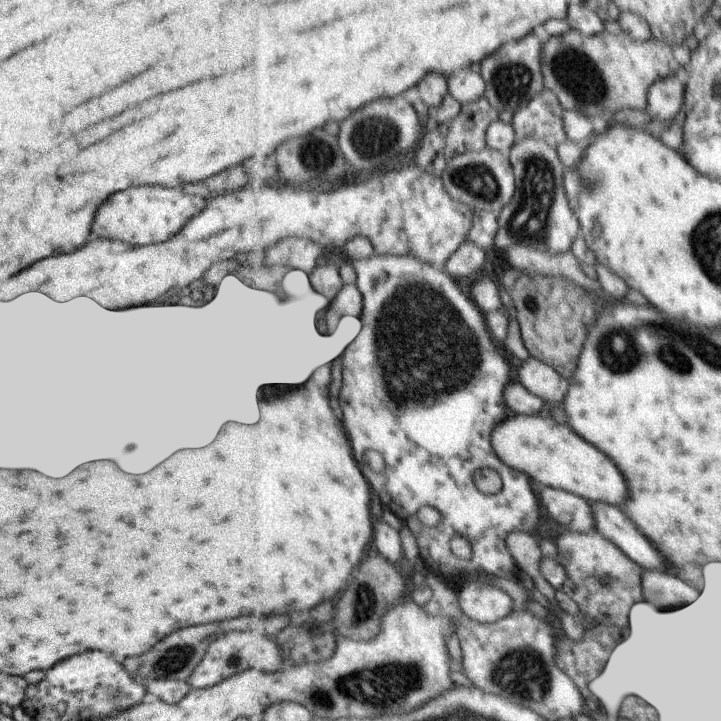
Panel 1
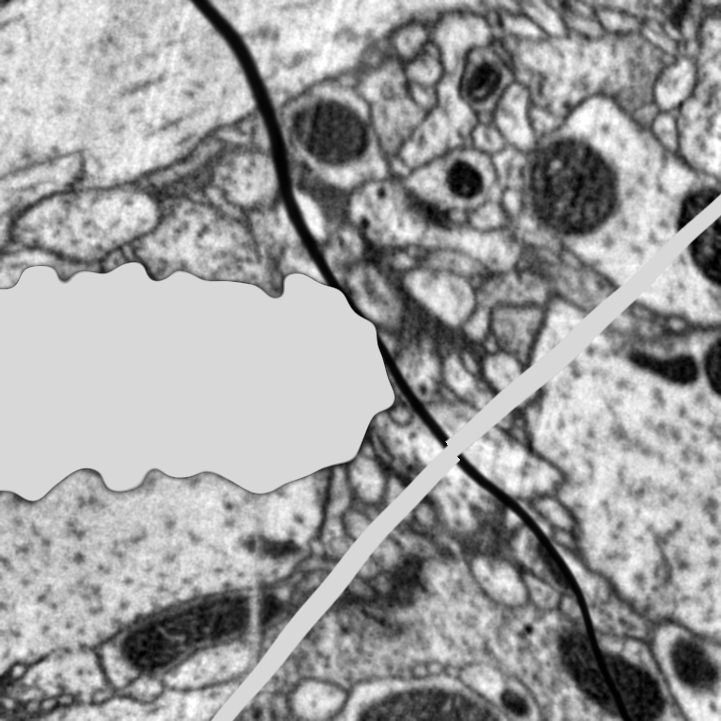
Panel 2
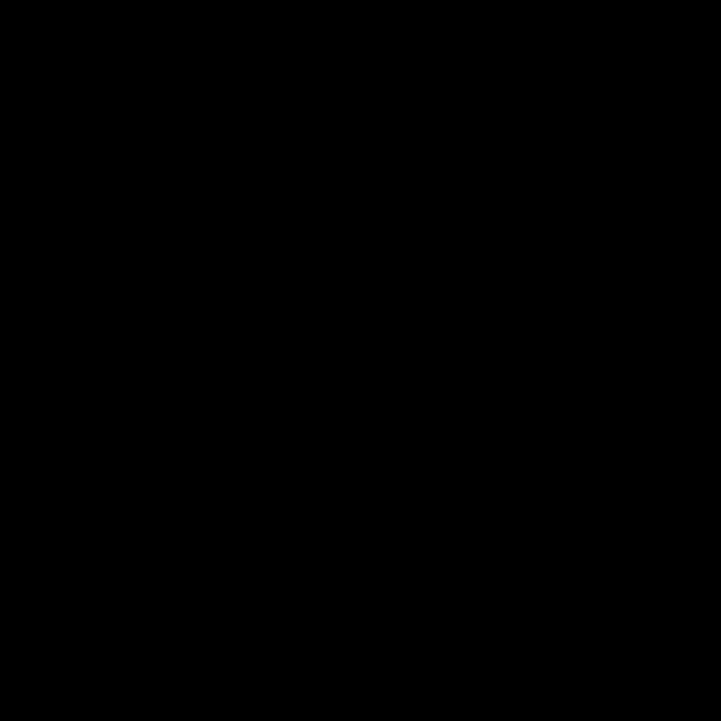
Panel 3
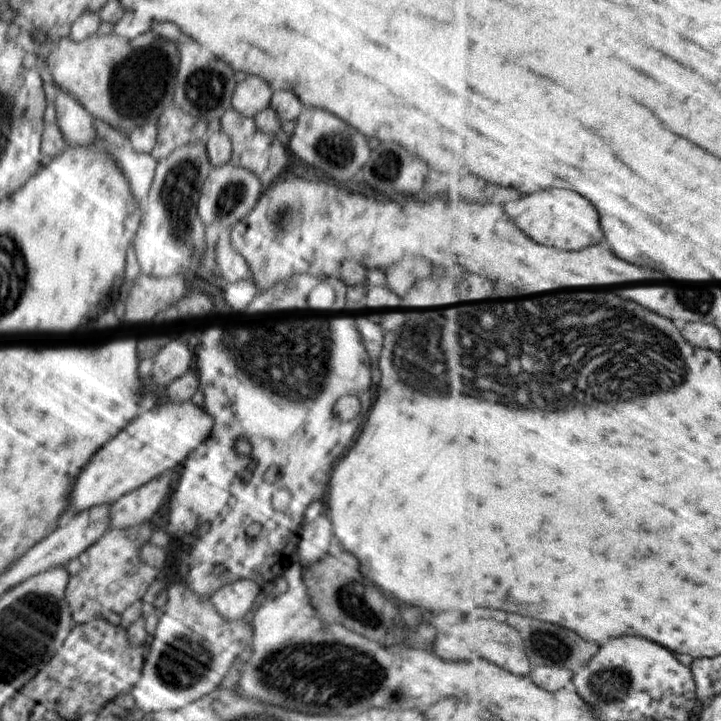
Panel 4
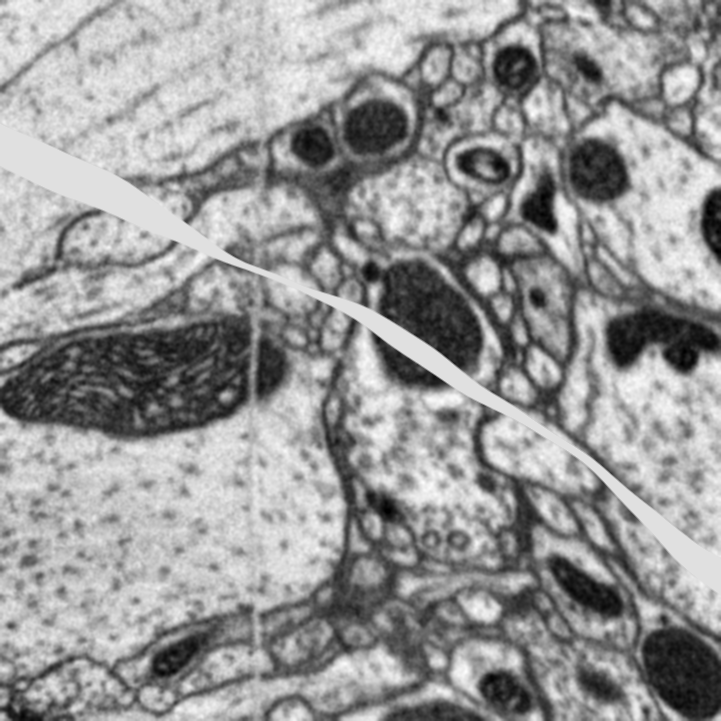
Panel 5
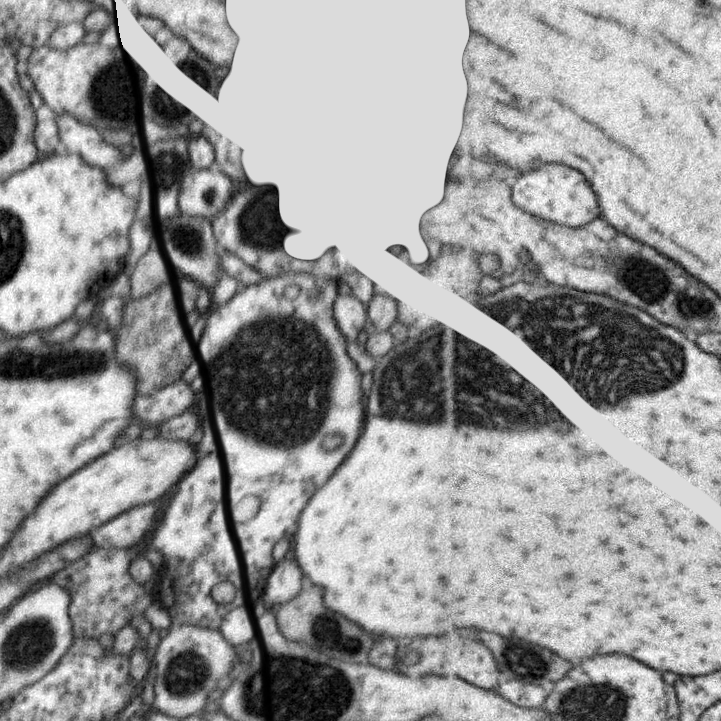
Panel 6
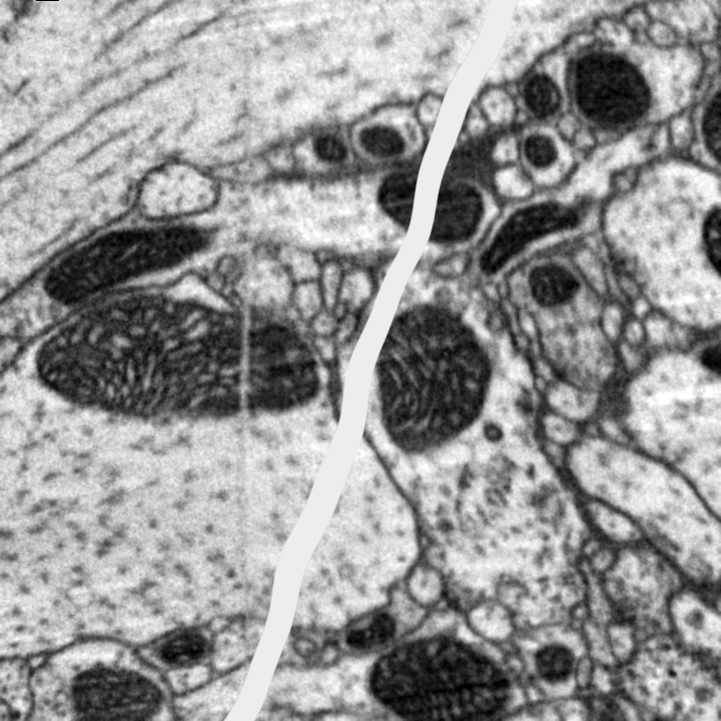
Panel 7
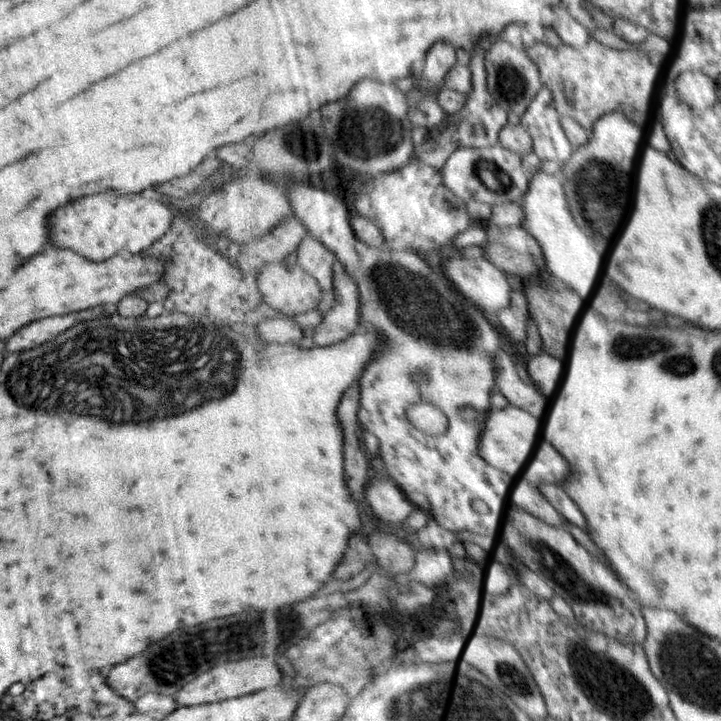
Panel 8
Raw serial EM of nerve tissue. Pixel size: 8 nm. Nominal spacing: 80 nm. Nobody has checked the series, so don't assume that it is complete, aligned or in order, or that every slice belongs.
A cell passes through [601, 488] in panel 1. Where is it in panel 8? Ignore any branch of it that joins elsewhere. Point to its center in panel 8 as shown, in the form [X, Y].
[517, 444]

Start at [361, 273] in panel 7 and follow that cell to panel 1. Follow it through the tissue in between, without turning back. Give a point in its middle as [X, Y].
[347, 310]

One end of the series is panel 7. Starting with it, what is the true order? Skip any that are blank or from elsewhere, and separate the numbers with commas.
7, 6, 4, 1, 5, 8, 2

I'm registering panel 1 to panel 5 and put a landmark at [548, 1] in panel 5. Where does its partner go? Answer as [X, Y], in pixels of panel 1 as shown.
[540, 13]

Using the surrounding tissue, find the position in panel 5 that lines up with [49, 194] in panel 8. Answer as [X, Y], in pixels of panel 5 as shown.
[38, 219]

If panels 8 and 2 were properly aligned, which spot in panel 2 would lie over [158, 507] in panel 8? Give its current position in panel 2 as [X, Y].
[150, 493]

